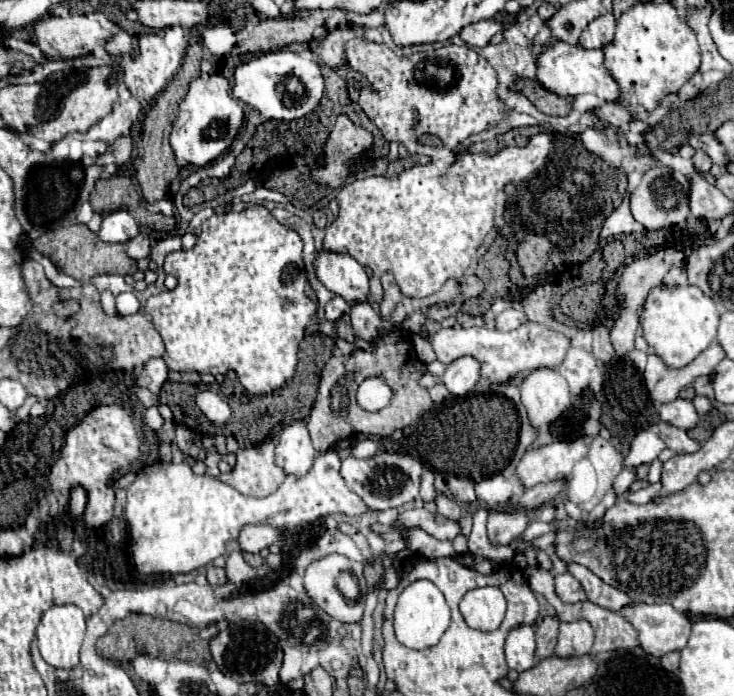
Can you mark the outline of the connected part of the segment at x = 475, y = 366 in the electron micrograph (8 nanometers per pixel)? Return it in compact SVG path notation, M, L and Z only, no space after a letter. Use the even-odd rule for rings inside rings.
M463 356L451 362L443 374L443 384L447 386L449 394L465 396L473 390L473 384L479 380L479 362L471 356Z

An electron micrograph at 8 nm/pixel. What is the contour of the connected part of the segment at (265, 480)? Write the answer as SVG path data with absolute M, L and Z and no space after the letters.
M265 440L263 444L247 450L239 450L236 453L235 470L231 474L221 474L219 478L237 488L241 494L255 498L273 494L285 480L283 470L275 466L273 450L273 440Z

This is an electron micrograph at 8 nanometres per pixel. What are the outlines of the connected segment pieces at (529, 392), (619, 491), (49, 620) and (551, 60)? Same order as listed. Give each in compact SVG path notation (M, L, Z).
M537 368L521 384L521 400L529 414L529 424L541 428L555 422L571 406L571 392L567 380L551 370Z
M625 468L613 482L613 490L617 496L623 496L623 492L633 484L635 480L635 468Z
M53 606L37 626L35 644L43 660L55 668L79 664L79 650L85 638L85 614L81 608Z
M557 42L555 46L549 46L543 54L539 54L537 56L537 78L547 90L559 96L579 96L579 94L591 92L601 102L619 102L621 98L617 82L605 70L603 50L587 50L587 48L581 48L579 44L569 46L565 42Z

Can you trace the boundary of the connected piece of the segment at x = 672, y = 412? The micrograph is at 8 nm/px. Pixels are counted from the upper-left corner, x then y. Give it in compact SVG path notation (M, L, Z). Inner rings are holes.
M677 398L677 400L673 400L669 404L663 404L659 408L659 418L663 422L669 422L675 428L689 430L689 428L693 428L697 424L697 410L695 410L691 400Z

